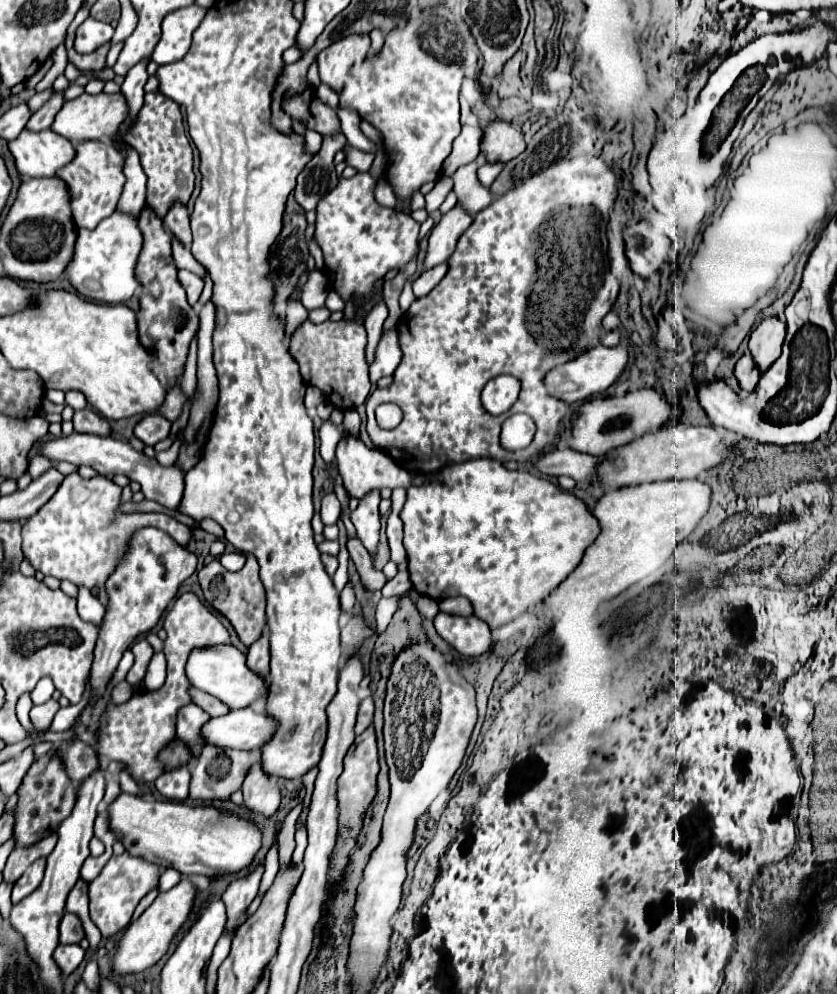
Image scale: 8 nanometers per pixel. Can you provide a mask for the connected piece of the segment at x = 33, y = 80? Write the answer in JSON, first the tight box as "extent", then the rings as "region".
{"extent":[25,57,53,89],"region":[[[50,57],[45,61],[45,63],[43,63],[43,65],[41,65],[41,67],[39,67],[37,72],[27,80],[27,87],[25,89],[34,89],[35,85],[41,79],[43,79],[43,77],[46,75],[47,71],[51,68],[52,65],[53,59],[52,57]]]}

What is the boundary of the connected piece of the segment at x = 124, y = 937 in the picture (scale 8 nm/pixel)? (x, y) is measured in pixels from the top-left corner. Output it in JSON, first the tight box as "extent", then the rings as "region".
{"extent":[111,881,195,975],"region":[[[179,881],[173,889],[159,893],[157,899],[143,911],[143,915],[135,921],[131,921],[117,941],[117,951],[111,959],[111,971],[113,975],[127,975],[127,973],[141,973],[155,965],[167,951],[173,937],[183,929],[183,925],[189,921],[189,913],[193,907],[195,897],[195,885],[189,881]]]}

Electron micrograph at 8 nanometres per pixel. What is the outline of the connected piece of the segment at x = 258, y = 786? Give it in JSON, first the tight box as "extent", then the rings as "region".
{"extent":[241,763,281,819],"region":[[[259,763],[253,765],[251,771],[247,773],[247,779],[245,779],[241,791],[243,791],[245,807],[253,815],[263,815],[265,819],[269,819],[279,809],[281,791],[271,785],[269,775],[263,773]]]}

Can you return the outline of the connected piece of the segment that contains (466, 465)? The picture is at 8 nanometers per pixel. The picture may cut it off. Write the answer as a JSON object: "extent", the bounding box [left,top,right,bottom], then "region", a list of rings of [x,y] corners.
{"extent":[401,459,601,629],"region":[[[469,459],[469,461],[463,461],[463,463],[443,467],[441,471],[431,473],[429,477],[431,477],[431,483],[413,485],[413,487],[407,489],[407,501],[405,501],[403,511],[401,511],[401,519],[403,519],[403,525],[405,525],[403,547],[407,551],[407,565],[409,565],[407,569],[409,569],[413,589],[419,595],[431,597],[435,601],[443,601],[447,597],[457,597],[457,595],[463,595],[463,597],[471,599],[475,615],[479,619],[483,619],[491,629],[513,621],[517,615],[529,611],[535,603],[541,603],[579,565],[579,561],[583,559],[585,549],[595,541],[595,537],[601,531],[597,519],[591,515],[591,511],[585,507],[585,503],[581,499],[577,499],[573,493],[563,491],[561,487],[553,485],[551,481],[535,477],[527,471],[509,471],[495,459]]]}

